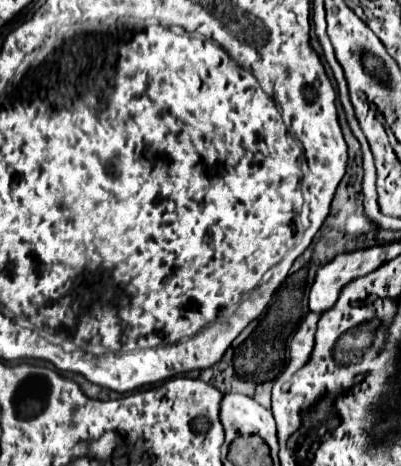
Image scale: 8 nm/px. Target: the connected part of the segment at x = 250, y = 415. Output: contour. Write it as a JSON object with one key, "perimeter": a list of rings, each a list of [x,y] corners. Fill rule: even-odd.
{"perimeter":[[[225,394],[221,404],[221,422],[225,426],[225,440],[231,444],[237,434],[257,434],[269,446],[277,444],[277,428],[271,410],[265,410],[253,398],[243,394]]]}

